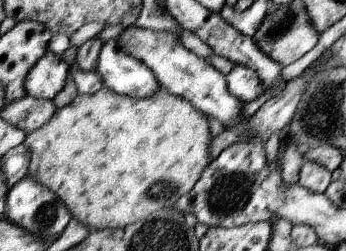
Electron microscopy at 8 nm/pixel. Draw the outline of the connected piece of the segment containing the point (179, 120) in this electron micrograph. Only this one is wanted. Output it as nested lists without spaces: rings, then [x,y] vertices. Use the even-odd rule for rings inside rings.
[[[103,87],[93,95],[78,93],[69,105],[57,109],[43,127],[29,131],[23,144],[29,148],[27,177],[53,189],[77,221],[81,219],[85,225],[101,230],[105,227],[116,230],[160,209],[175,207],[180,197],[196,186],[205,167],[212,162],[211,142],[211,129],[204,112],[166,88],[160,87],[157,95],[149,99],[137,99]],[[79,195],[85,199],[83,207]]]

